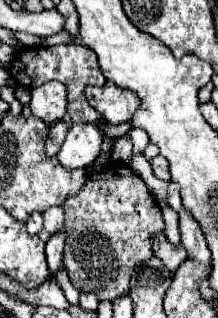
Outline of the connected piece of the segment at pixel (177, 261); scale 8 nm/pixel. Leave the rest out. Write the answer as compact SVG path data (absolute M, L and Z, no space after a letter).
M164 234L156 236L152 244L154 244L154 246L152 246L154 256L158 256L158 258L164 262L164 266L166 266L166 270L168 270L170 274L174 274L174 272L178 270L178 266L186 260L186 250L184 250L182 246L172 246L172 244L166 240Z

